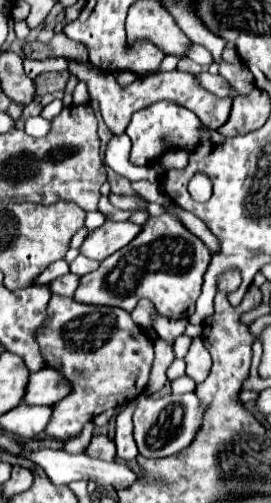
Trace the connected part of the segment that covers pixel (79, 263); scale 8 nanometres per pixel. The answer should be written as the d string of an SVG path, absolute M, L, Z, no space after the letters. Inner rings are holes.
M79 254L79 256L69 264L69 266L71 266L71 272L73 272L73 274L79 274L79 276L97 270L99 265L100 263L97 260L91 260L91 258L83 256L83 254Z

